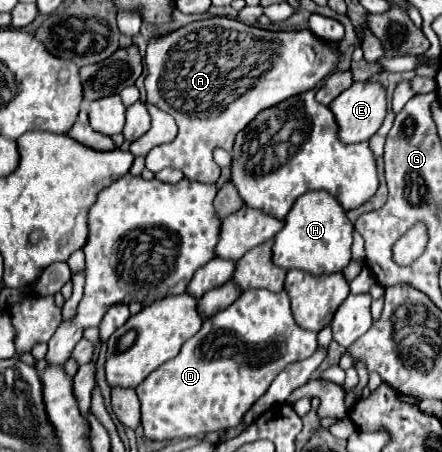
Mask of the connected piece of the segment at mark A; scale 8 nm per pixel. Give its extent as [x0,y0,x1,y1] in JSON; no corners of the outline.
[145,18,339,182]

